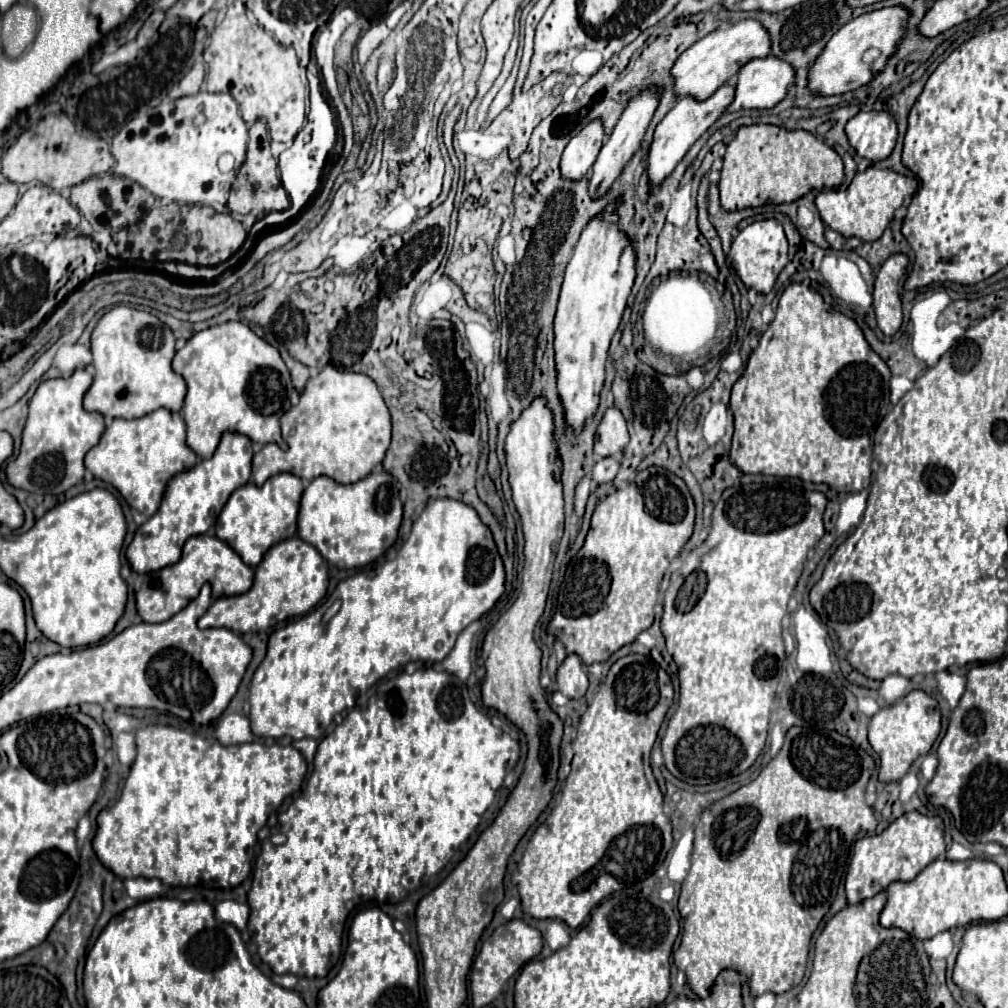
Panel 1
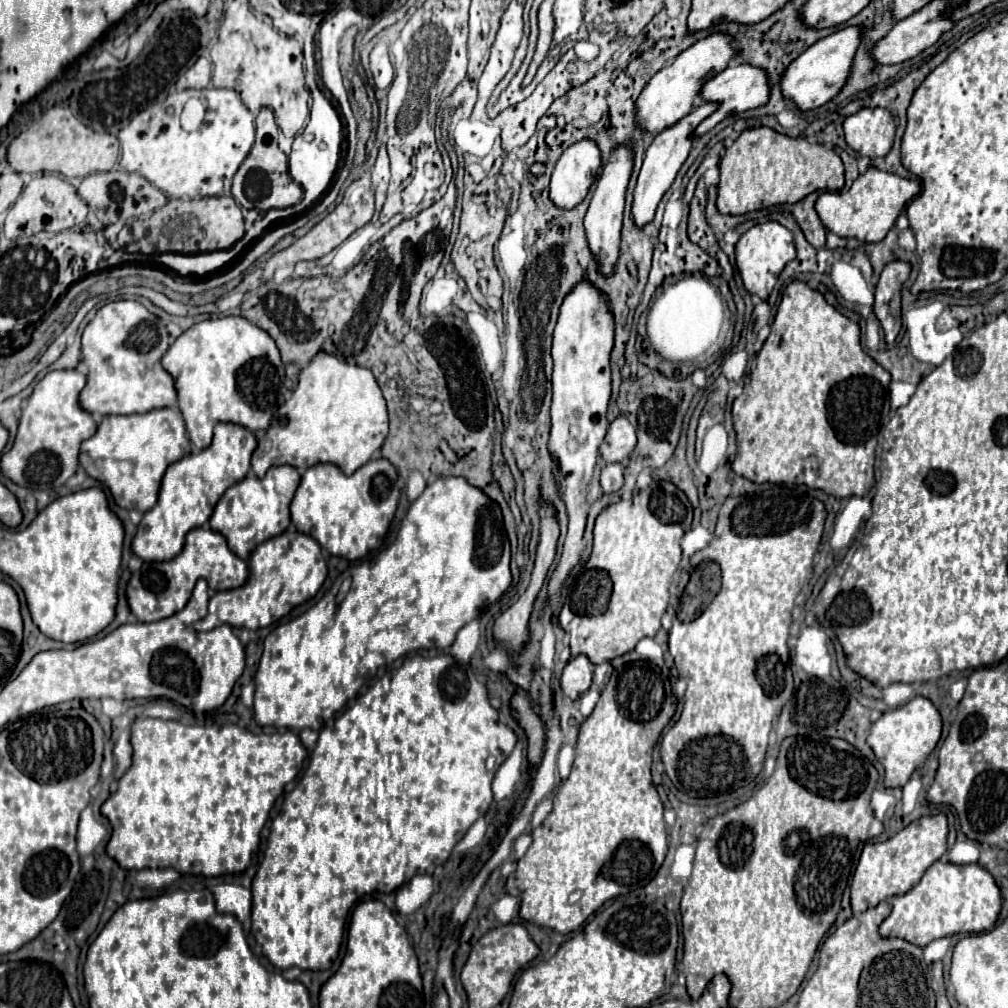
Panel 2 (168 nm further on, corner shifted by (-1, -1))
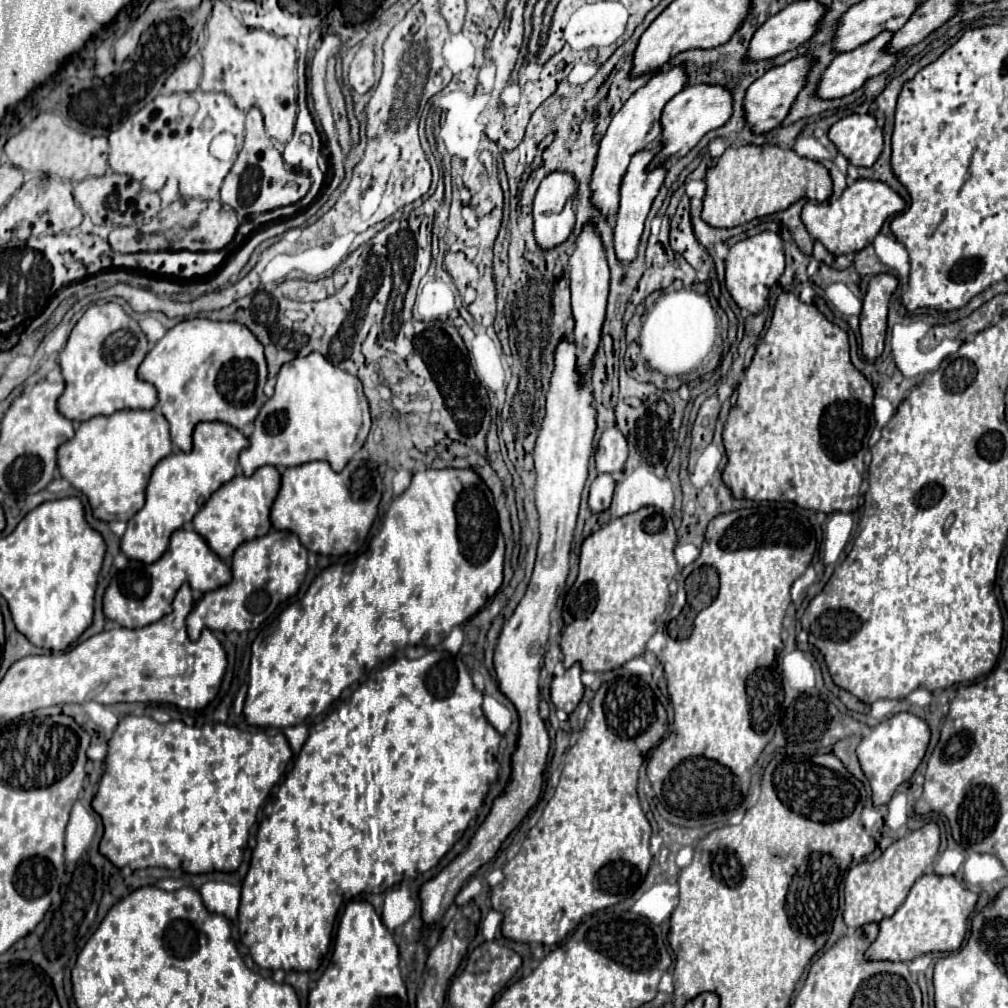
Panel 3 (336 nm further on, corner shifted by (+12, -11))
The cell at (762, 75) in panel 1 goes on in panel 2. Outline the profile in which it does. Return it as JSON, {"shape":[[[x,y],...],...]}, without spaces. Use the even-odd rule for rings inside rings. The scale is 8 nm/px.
{"shape":[[[731,63],[725,71],[717,73],[713,79],[709,79],[703,89],[701,89],[701,97],[705,101],[719,101],[721,107],[709,115],[697,129],[695,135],[707,133],[709,129],[713,129],[719,121],[723,121],[725,117],[729,117],[731,113],[743,113],[755,107],[761,107],[767,103],[767,99],[771,97],[771,87],[767,83],[767,71],[763,71],[761,67],[751,67],[749,63]]]}

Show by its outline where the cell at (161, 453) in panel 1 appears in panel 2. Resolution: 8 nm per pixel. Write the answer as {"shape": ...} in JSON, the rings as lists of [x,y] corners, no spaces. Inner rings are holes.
{"shape":[[[155,409],[143,415],[107,415],[97,433],[81,443],[79,465],[93,479],[105,483],[119,507],[137,509],[141,513],[155,505],[163,471],[175,459],[191,453],[183,415],[179,409]]]}

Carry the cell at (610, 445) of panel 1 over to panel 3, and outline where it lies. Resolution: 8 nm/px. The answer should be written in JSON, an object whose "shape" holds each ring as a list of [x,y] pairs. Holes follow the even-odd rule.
{"shape":[[[616,427],[606,429],[600,437],[600,445],[596,451],[598,473],[622,471],[626,459],[628,459],[628,445],[626,445],[624,435]]]}

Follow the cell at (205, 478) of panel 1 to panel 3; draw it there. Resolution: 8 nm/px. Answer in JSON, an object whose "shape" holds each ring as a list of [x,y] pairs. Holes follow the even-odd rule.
{"shape":[[[198,423],[192,435],[192,451],[172,453],[154,467],[146,487],[146,505],[128,523],[122,537],[122,553],[128,559],[142,563],[158,561],[158,557],[162,557],[162,553],[168,549],[170,535],[184,523],[192,521],[208,497],[236,475],[238,455],[242,449],[246,449],[246,445],[248,439],[242,435],[242,431],[228,423]]]}

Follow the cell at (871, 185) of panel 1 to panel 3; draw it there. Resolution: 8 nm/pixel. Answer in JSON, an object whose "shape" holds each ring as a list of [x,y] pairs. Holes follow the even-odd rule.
{"shape":[[[854,181],[836,201],[808,201],[802,209],[802,221],[808,229],[808,233],[820,241],[832,255],[846,255],[856,253],[870,245],[874,237],[880,233],[882,223],[904,209],[902,197],[892,191],[888,185],[882,185],[882,181]]]}

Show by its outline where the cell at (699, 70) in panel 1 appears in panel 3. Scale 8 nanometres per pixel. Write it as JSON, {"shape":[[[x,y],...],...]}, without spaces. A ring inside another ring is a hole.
{"shape":[[[670,67],[668,71],[662,69],[662,71],[654,73],[654,77],[642,89],[638,89],[624,103],[624,107],[614,115],[608,131],[604,133],[604,137],[600,141],[600,149],[596,153],[596,165],[594,165],[592,179],[590,179],[590,193],[592,193],[590,201],[606,219],[612,219],[616,215],[620,181],[622,181],[622,175],[626,173],[626,167],[628,167],[632,155],[656,145],[656,139],[660,137],[660,113],[662,113],[664,105],[676,93],[682,91],[684,85],[686,85],[686,75],[684,75],[682,67]]]}

